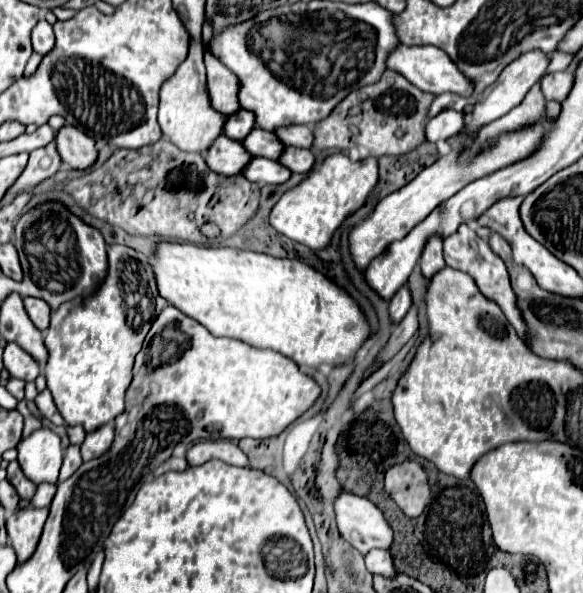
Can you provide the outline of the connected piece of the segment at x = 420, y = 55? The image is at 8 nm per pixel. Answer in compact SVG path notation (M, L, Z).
M401 44L387 60L387 68L401 72L411 84L415 84L417 88L429 92L429 94L443 94L443 92L453 92L457 96L473 96L475 92L475 82L469 80L459 68L457 64L437 46L411 46L407 48L405 44Z

